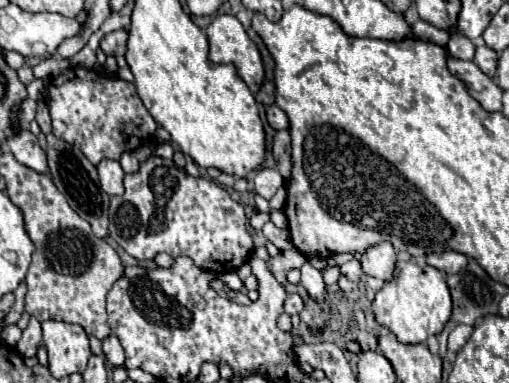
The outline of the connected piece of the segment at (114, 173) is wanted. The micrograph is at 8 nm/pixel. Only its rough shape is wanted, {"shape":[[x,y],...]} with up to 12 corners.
{"shape":[[118,161],[98,165],[100,185],[108,195],[124,193]]}

